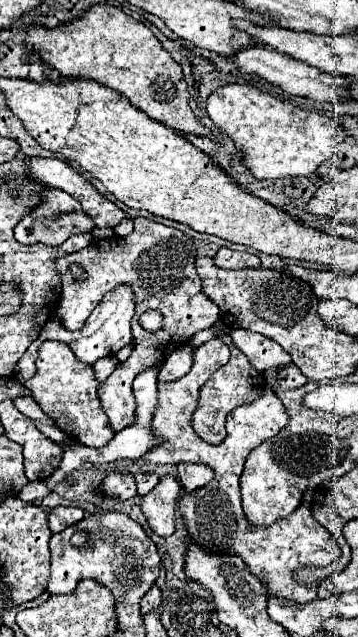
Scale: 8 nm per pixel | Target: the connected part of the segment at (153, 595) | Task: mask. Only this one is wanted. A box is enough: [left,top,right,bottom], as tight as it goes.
[140,585,162,613]

